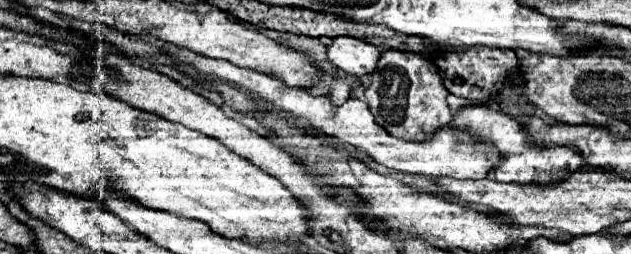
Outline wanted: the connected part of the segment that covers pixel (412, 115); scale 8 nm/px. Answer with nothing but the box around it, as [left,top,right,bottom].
[364,50,452,142]

